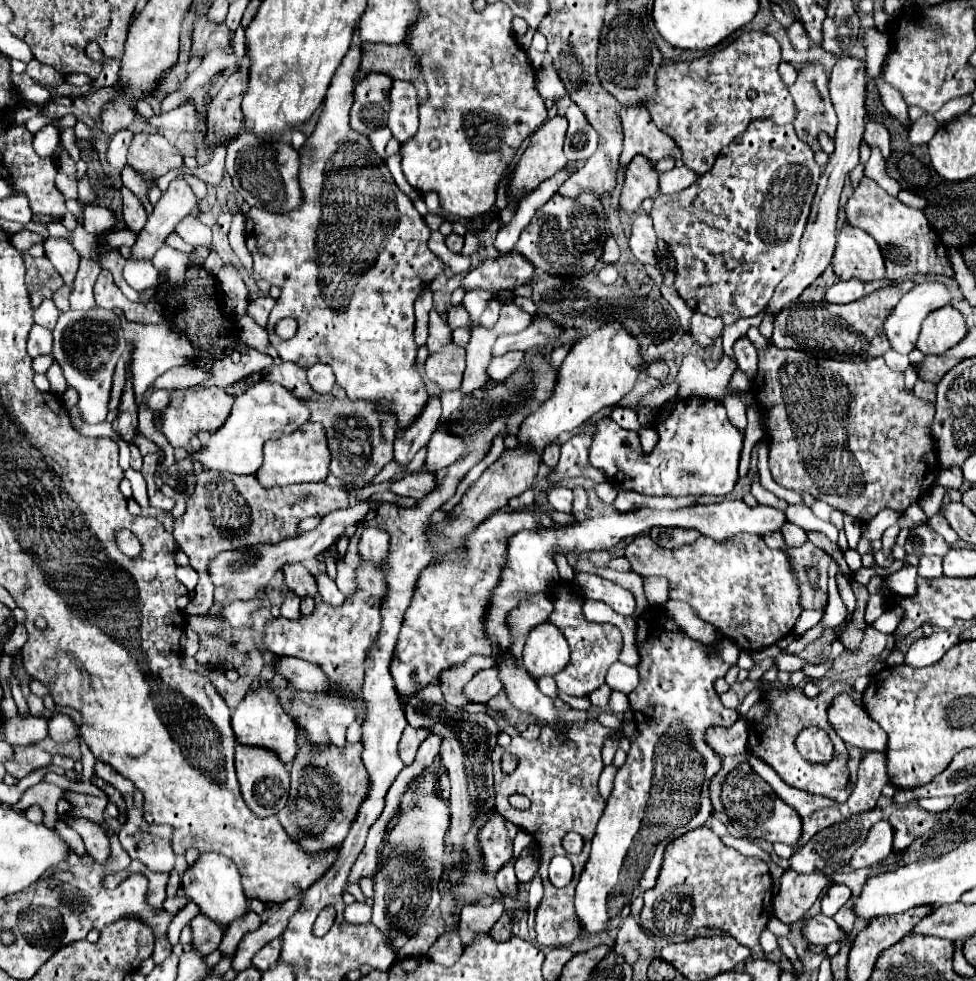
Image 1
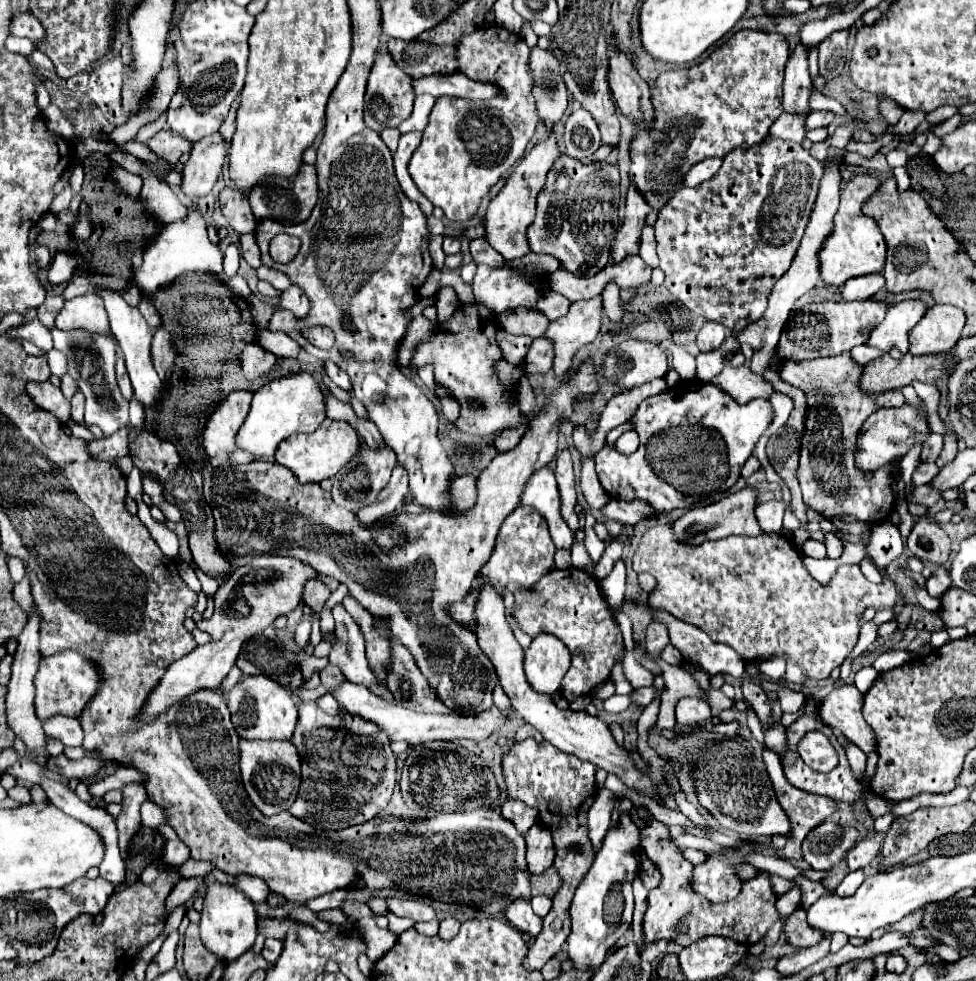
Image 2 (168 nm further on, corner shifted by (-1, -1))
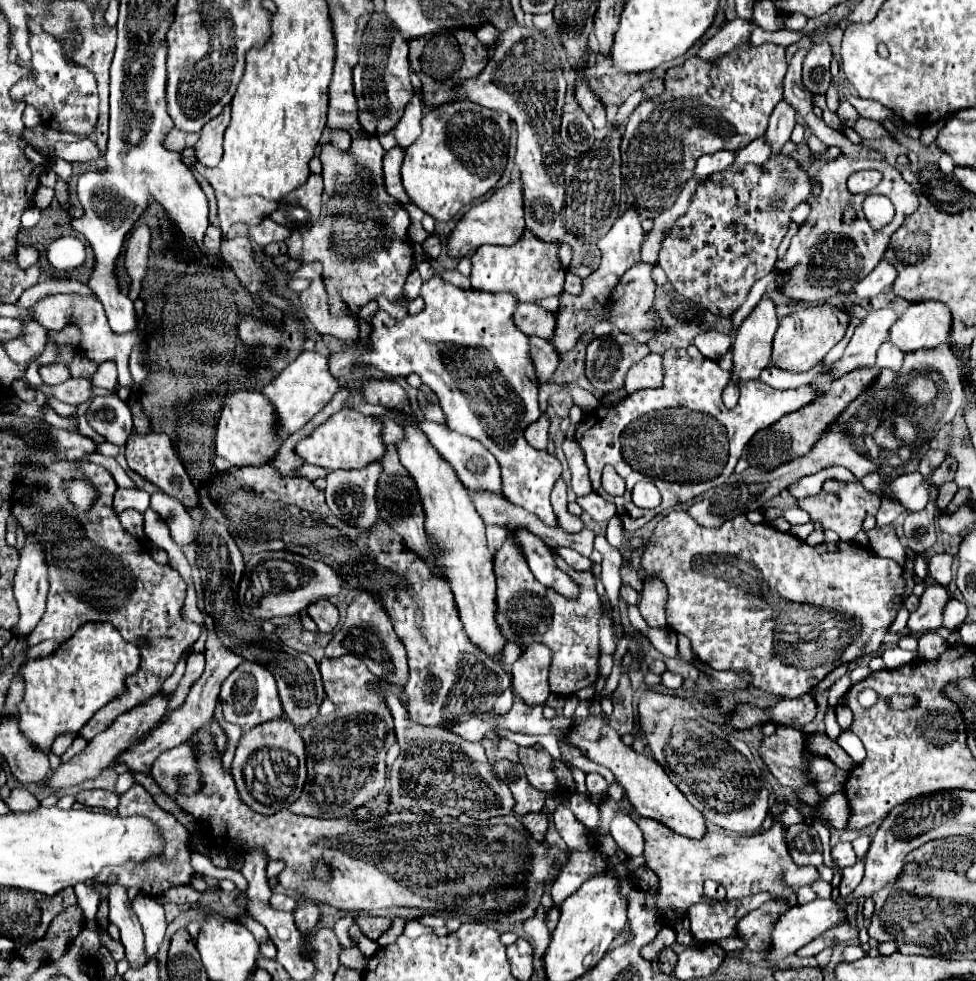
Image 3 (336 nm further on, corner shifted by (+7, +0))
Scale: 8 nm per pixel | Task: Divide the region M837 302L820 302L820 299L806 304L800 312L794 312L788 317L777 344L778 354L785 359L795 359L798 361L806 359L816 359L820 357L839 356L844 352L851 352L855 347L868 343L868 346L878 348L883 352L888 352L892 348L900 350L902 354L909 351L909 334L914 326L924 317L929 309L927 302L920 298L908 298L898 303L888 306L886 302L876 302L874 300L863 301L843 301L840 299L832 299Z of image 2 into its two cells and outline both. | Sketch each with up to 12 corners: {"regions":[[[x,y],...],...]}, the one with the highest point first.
{"regions":[[[884,301],[806,304],[788,317],[782,358],[839,356],[868,342]],[[920,298],[891,304],[868,346],[902,354],[929,309]]]}

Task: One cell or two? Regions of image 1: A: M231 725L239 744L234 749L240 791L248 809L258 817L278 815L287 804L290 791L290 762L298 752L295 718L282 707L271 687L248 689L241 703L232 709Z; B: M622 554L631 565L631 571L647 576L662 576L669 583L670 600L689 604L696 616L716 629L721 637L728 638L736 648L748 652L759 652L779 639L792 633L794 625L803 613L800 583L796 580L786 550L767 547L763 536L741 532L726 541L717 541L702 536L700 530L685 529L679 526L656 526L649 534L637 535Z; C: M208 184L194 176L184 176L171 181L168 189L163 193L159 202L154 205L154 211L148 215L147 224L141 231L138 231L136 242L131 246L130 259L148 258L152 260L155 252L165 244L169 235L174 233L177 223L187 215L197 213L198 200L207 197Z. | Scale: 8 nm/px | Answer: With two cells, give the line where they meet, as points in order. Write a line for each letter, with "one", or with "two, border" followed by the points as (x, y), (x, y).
A: two, border (243, 745), (254, 744), (270, 748), (288, 765)
B: two, border (647, 534), (659, 545), (666, 548), (689, 544), (701, 536)
C: two, border (182, 177), (189, 183), (194, 195), (198, 199)

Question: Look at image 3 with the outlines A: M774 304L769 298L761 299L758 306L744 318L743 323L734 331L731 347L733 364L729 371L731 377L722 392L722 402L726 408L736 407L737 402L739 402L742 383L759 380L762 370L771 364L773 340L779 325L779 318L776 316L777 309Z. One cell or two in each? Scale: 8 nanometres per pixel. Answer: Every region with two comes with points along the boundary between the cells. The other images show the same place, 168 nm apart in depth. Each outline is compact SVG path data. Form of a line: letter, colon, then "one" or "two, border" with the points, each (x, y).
A: one

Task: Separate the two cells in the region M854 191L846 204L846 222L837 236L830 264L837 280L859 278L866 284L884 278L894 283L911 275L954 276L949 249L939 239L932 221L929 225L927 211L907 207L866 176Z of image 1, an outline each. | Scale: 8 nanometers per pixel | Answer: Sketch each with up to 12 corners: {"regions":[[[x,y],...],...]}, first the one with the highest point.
{"regions":[[[864,176],[845,221],[883,252],[886,278],[954,276],[927,211]],[[845,222],[830,264],[837,280],[886,278],[883,252]]]}

